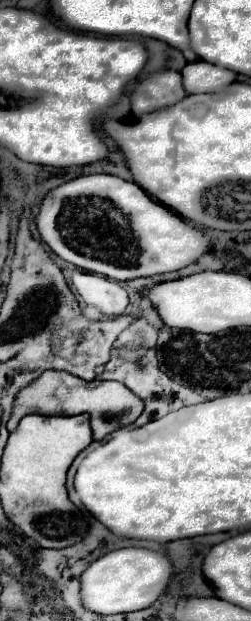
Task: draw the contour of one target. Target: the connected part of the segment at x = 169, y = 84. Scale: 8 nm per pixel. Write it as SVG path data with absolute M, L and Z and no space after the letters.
M159 71L149 75L137 85L131 95L131 107L135 115L145 115L163 107L171 107L189 93L183 87L183 79L177 71Z

